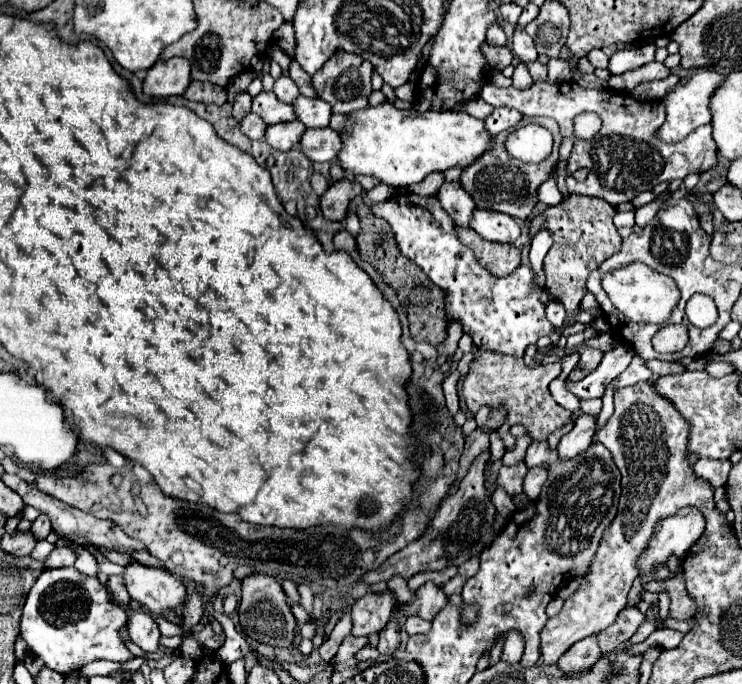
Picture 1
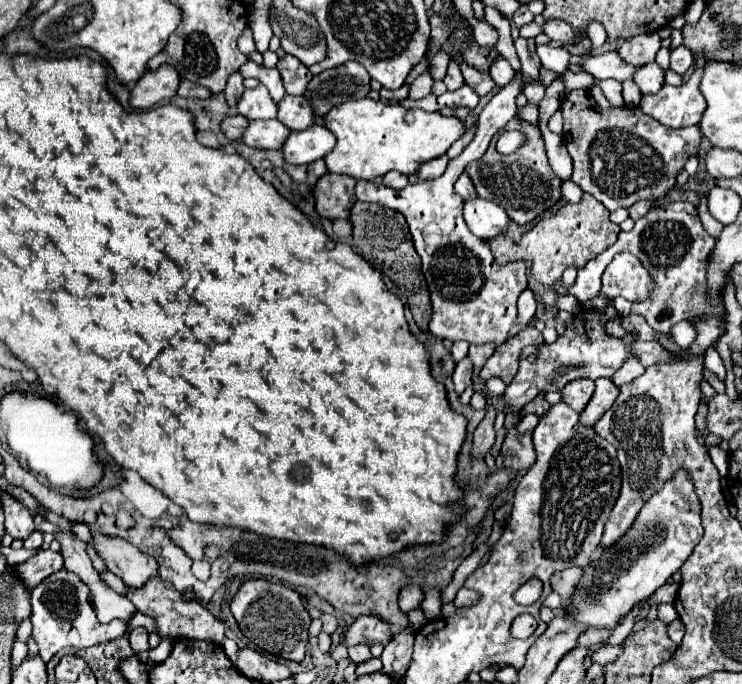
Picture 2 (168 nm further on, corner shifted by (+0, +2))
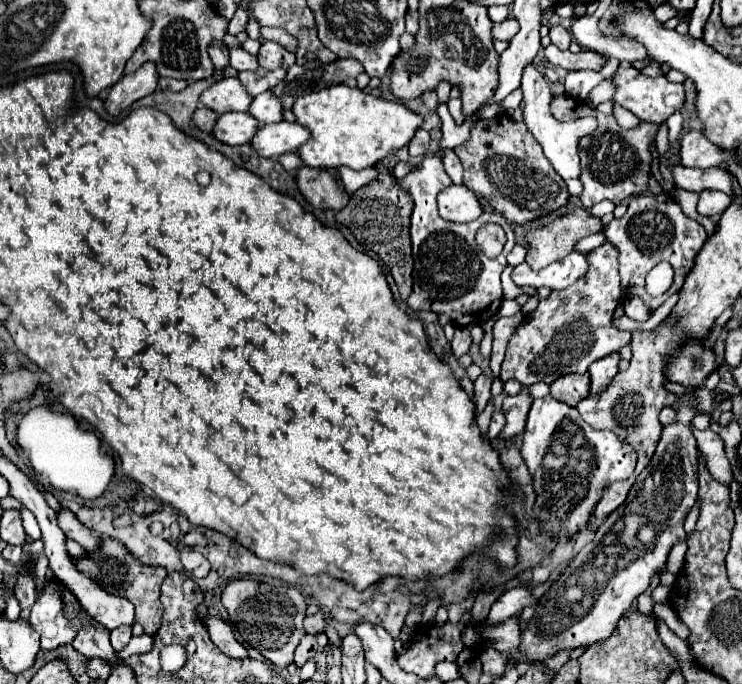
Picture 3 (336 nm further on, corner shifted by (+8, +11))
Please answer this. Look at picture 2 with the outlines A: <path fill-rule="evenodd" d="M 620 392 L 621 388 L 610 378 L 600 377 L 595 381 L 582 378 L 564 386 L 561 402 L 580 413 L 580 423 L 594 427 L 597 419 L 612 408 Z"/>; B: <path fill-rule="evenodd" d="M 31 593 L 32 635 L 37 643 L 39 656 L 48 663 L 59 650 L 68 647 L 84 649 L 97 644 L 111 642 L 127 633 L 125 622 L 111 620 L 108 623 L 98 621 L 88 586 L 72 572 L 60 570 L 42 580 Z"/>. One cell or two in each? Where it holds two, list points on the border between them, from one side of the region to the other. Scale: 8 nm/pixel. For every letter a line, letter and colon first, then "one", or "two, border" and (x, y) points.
A: two, border (595, 381), (593, 393), (580, 413)
B: one

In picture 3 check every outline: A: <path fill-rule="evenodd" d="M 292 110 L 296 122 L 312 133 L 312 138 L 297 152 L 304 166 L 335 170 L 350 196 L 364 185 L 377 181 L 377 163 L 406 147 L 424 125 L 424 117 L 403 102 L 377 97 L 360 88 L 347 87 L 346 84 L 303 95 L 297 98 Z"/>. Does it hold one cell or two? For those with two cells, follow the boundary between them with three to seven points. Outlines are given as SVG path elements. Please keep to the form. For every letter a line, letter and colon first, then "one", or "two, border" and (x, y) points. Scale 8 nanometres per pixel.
A: two, border (374, 167), (367, 166), (361, 169), (354, 169), (340, 166), (335, 170)

